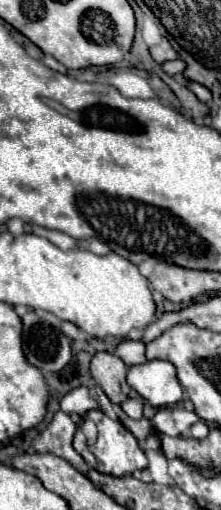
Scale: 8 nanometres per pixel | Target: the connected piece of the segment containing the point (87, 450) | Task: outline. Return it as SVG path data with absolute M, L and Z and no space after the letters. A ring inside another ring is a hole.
M89 411L87 413L87 419L95 421L97 423L97 429L99 429L99 439L93 447L87 445L85 441L85 435L83 431L79 429L75 433L75 441L73 441L73 447L75 451L99 473L105 473L105 475L113 475L113 477L125 477L125 475L131 475L133 471L141 471L147 467L147 457L145 453L139 449L137 445L137 439L133 437L133 433L129 429L125 429L119 421L113 421L111 417L107 417L103 411Z

